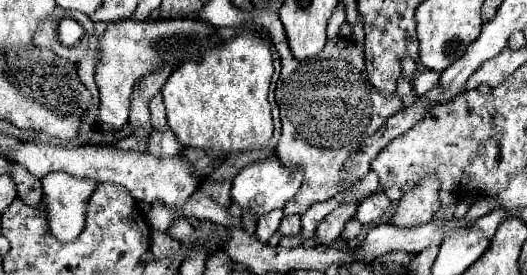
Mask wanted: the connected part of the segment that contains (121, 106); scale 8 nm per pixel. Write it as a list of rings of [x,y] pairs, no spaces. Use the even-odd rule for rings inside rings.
[[[118,20],[110,22],[100,38],[100,54],[96,60],[96,86],[100,92],[98,124],[120,130],[128,122],[130,94],[136,80],[160,66],[178,64],[186,58],[198,58],[216,44],[216,32],[208,22],[200,20]]]

